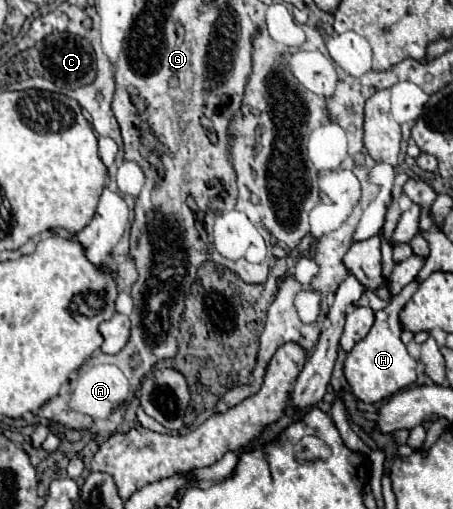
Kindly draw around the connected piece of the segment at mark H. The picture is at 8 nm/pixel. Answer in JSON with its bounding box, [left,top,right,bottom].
[343,278,419,402]

